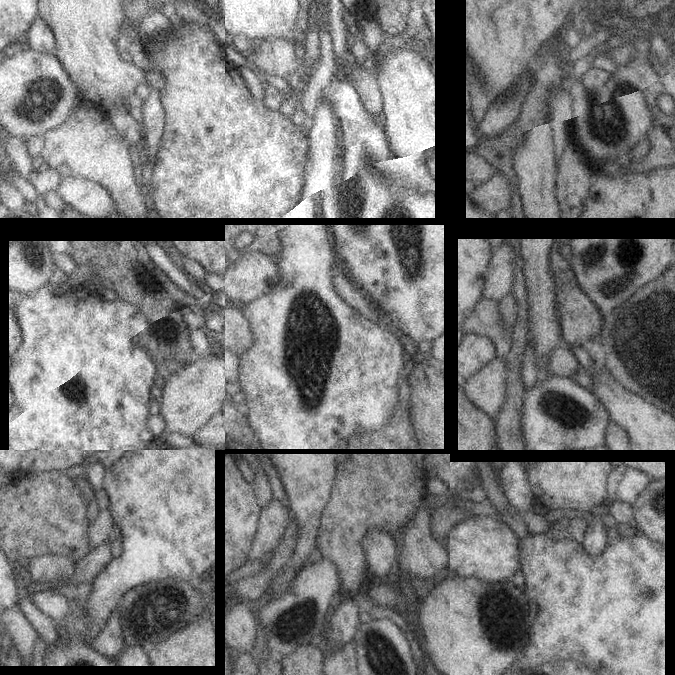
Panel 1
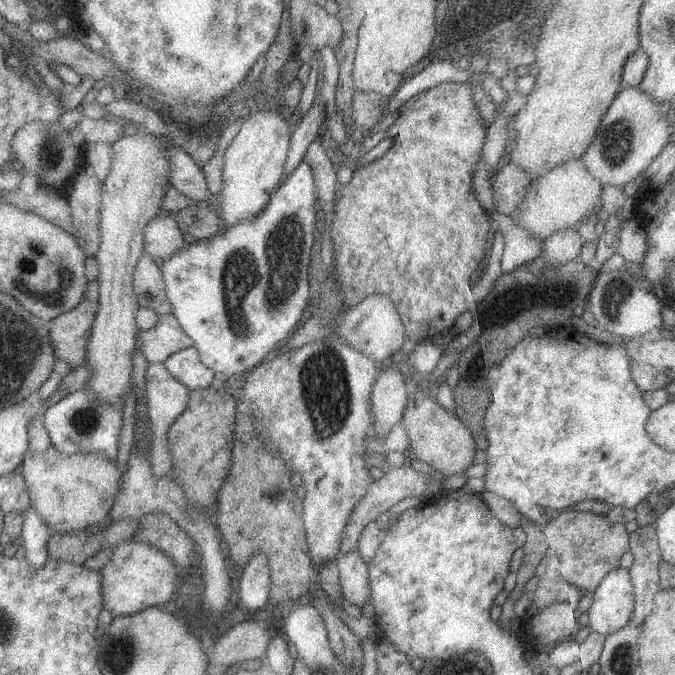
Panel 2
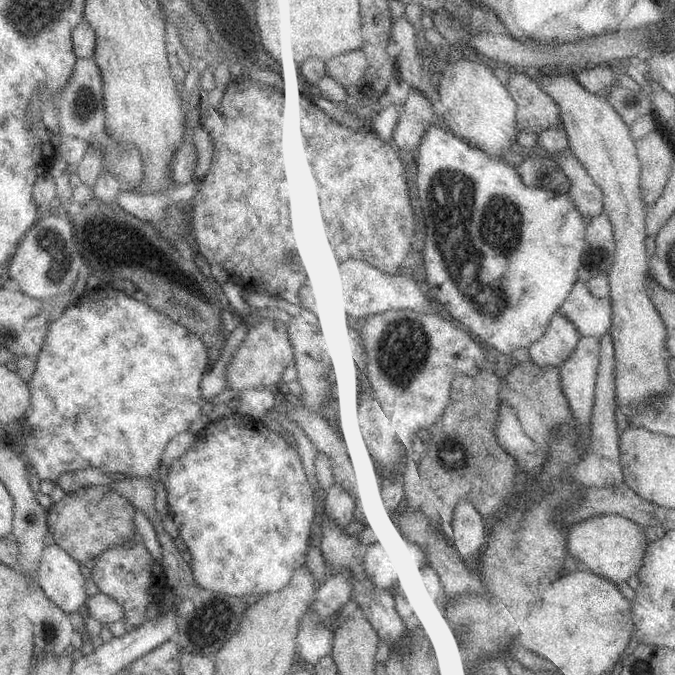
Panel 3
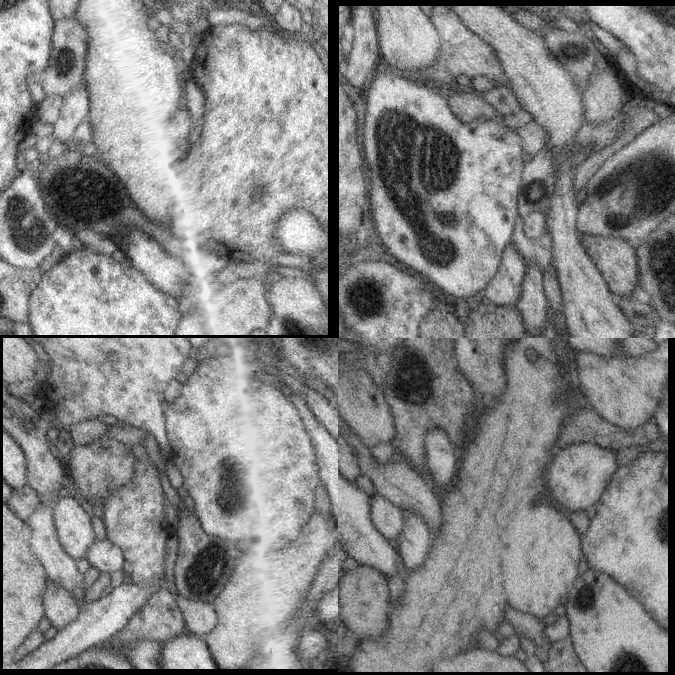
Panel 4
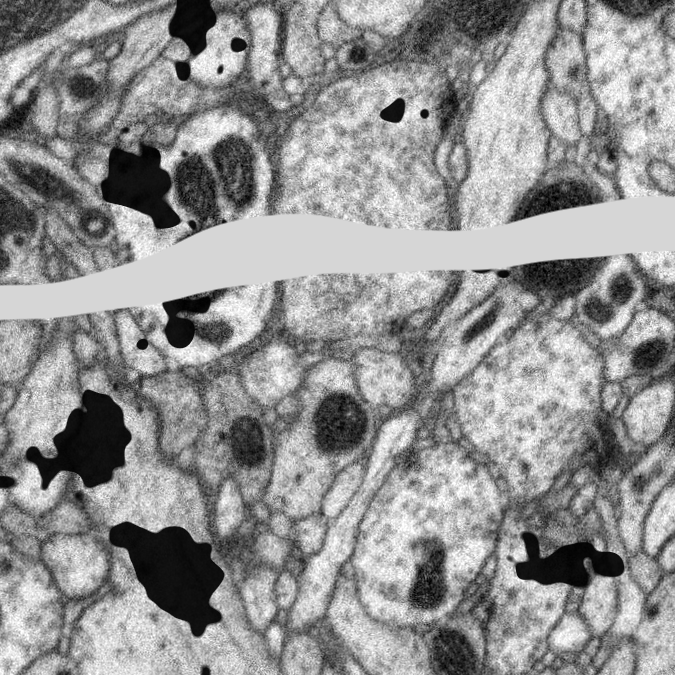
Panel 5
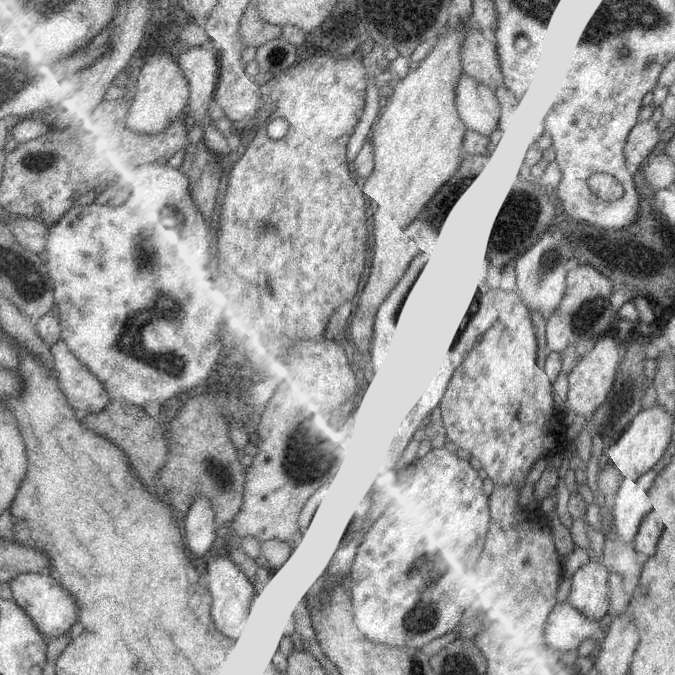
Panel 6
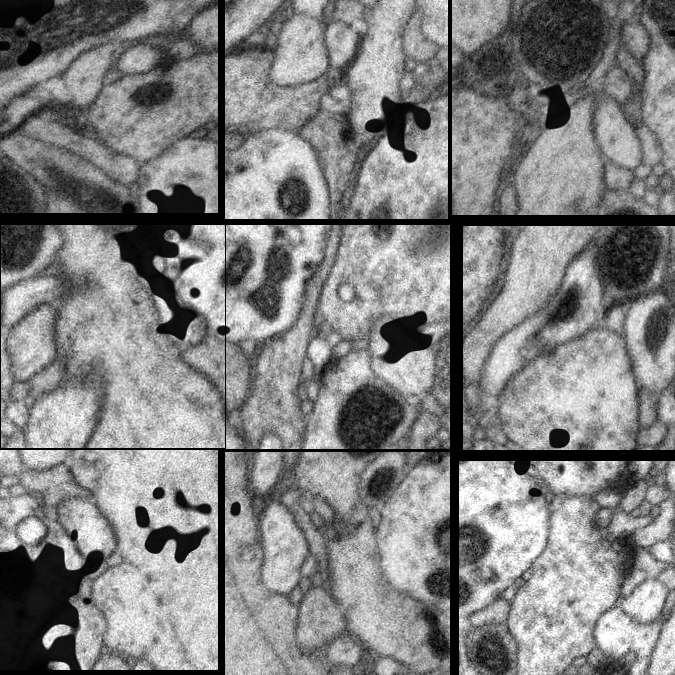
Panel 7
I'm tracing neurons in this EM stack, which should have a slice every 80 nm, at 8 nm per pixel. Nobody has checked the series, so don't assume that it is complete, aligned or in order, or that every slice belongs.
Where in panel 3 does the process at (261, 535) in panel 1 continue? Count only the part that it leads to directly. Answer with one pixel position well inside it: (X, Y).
(339, 507)

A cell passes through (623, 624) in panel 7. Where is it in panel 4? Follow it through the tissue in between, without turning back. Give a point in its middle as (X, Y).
(101, 554)

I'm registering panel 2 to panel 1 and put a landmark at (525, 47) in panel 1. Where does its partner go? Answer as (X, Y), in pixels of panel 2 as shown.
(165, 107)

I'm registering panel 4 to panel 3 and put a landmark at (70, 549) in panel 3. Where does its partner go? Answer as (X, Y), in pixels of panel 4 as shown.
(82, 501)

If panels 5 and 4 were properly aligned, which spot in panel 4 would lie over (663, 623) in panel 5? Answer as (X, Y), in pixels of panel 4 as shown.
(9, 546)

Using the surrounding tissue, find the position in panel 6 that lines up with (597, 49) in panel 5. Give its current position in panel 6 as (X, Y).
(516, 59)

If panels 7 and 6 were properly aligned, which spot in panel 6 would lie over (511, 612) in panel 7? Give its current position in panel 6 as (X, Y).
(474, 632)

